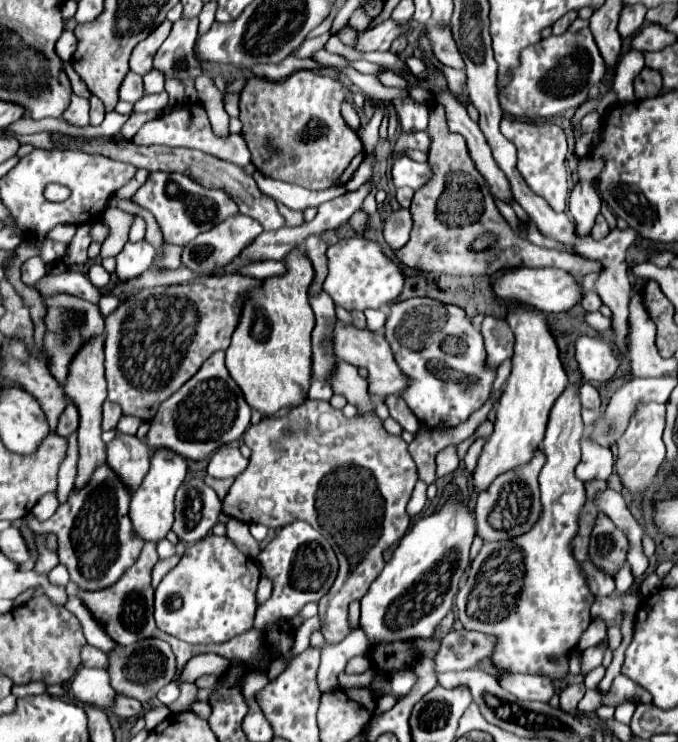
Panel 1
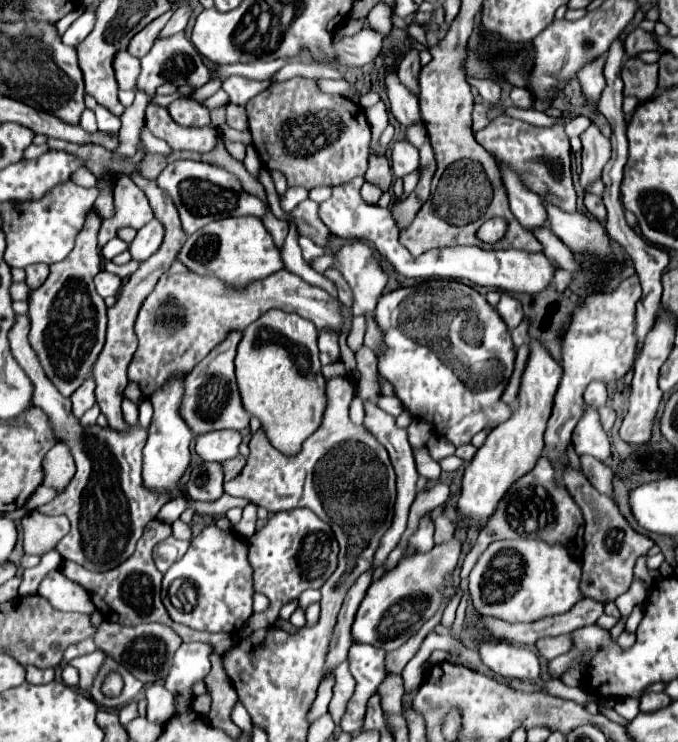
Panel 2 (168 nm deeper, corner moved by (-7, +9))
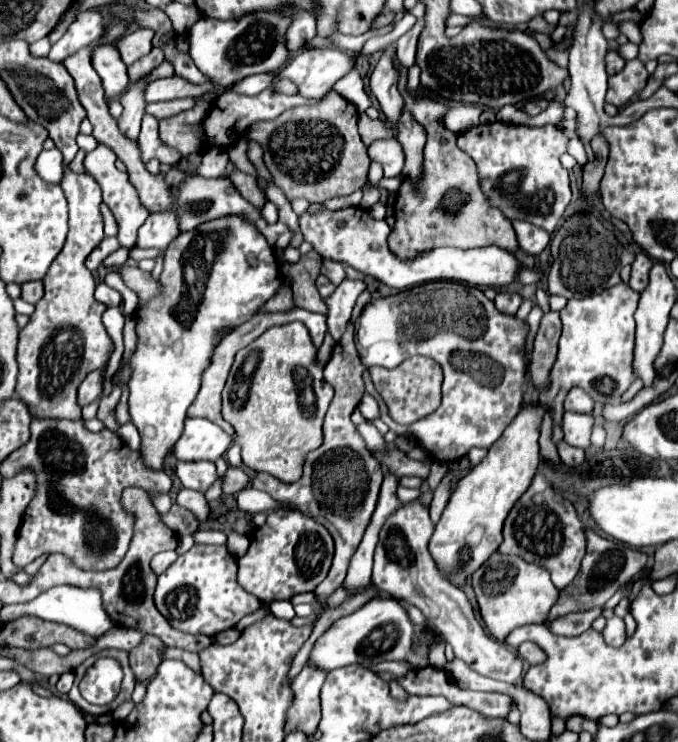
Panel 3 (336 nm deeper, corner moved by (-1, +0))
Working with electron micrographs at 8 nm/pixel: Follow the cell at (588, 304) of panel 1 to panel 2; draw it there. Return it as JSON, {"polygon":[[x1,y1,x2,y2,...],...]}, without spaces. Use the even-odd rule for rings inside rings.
{"polygon":[[549,228,537,230,537,232,533,230,533,234,535,234,535,238,543,244,543,254,545,254,549,260,555,260,555,262,557,262,563,270,567,270,567,272,577,272,577,270,581,270,581,264,575,262,571,250,569,250]]}

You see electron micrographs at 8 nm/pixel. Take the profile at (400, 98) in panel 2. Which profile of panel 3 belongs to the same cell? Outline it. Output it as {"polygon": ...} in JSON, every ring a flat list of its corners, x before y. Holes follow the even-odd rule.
{"polygon":[[381,57,369,79,369,89,379,101,383,115,389,123,397,125,401,117,401,107,405,107,403,97,397,91,397,71,393,67,393,57]]}

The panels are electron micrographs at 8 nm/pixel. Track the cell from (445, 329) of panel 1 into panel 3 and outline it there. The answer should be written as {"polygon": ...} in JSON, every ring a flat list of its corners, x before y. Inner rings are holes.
{"polygon":[[433,281,397,295,371,301,359,321,357,349,365,365,365,389,381,407,381,419,397,435,415,437,415,441,437,461,457,461,471,447,491,447,523,405,521,385,527,375,527,357,523,351,527,321,503,315,477,287,455,281],[413,355,431,357,443,369,443,401,437,411,411,423,393,423,385,401,377,395,367,367,397,367]]}

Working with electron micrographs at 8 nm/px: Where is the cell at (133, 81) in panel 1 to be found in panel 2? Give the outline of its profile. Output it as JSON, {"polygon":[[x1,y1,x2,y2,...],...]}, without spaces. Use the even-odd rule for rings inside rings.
{"polygon":[[121,50,115,54,113,68,115,68,115,78,119,84,119,90,133,90,137,76,139,76,139,58]]}

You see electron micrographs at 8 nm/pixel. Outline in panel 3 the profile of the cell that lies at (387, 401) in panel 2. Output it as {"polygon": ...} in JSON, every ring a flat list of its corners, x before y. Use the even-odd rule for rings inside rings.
{"polygon":[[369,393,363,395,363,399,359,403,359,411,363,413,365,419,379,419,379,403]]}

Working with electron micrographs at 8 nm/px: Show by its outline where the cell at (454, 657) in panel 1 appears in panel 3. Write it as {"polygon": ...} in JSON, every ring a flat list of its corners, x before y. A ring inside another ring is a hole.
{"polygon":[[591,609,591,611,583,611,583,613,569,613,569,615,553,619,549,623,549,629,553,635,575,637,575,635,585,633,599,615,601,615,601,609]]}

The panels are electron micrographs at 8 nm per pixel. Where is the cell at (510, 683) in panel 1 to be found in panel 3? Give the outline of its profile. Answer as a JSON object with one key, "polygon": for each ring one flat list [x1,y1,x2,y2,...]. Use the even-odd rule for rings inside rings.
{"polygon":[[419,501,403,505,395,515,391,515,379,533,379,543,375,549,375,565,373,565,373,585,397,599,405,599,407,603,419,607,423,615,437,627,437,631,445,637,445,641,453,647,455,657,465,661,479,675,517,683,523,681,523,661,517,653,509,651,505,643,493,639,483,631,479,621,475,619,473,607,467,601,465,593,445,581,429,555,429,539,433,535,435,525,429,519,429,509]]}

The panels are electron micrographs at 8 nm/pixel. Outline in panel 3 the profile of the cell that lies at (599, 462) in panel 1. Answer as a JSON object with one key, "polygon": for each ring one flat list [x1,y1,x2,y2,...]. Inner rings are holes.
{"polygon":[[565,413,563,415,563,433,565,443,581,449,591,447,591,431,593,431,593,417,581,413]]}

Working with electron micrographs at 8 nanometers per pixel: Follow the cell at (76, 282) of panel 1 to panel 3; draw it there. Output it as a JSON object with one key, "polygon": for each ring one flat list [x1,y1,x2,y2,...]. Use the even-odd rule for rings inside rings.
{"polygon":[[99,283,99,285,97,285,97,289,95,289,95,299,101,301,103,305,107,305,107,307,119,307,119,305,121,305,121,295,119,295,119,291,107,287,105,283]]}

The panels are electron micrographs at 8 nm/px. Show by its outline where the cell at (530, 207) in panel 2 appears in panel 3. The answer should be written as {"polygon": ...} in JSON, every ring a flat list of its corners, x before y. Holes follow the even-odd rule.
{"polygon":[[521,219,513,221,513,229,517,233,519,247,531,255,539,255,549,245,549,233,541,231,541,227,533,227,531,223,525,223]]}

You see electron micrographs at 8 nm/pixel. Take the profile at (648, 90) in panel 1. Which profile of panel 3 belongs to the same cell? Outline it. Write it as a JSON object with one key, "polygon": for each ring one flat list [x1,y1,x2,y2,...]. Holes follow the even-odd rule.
{"polygon":[[633,59,625,65,623,71,609,77,607,103,615,107,625,107,629,101,637,99,649,81,649,73,639,59]]}

